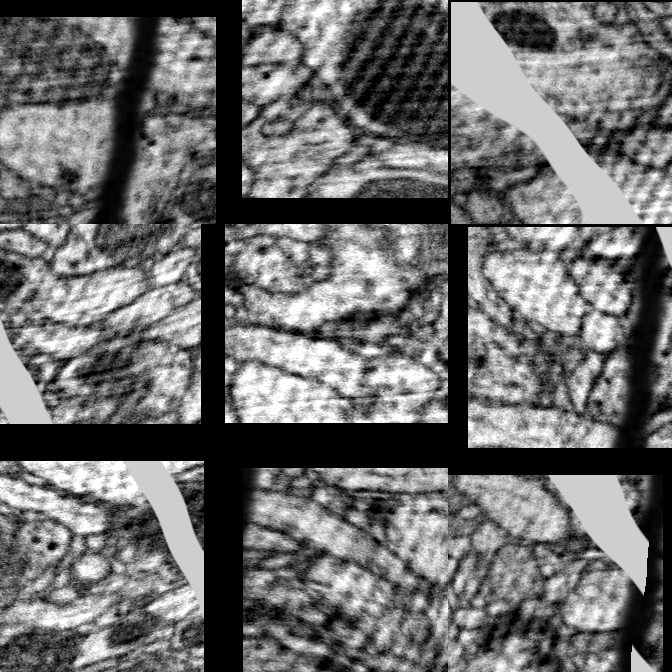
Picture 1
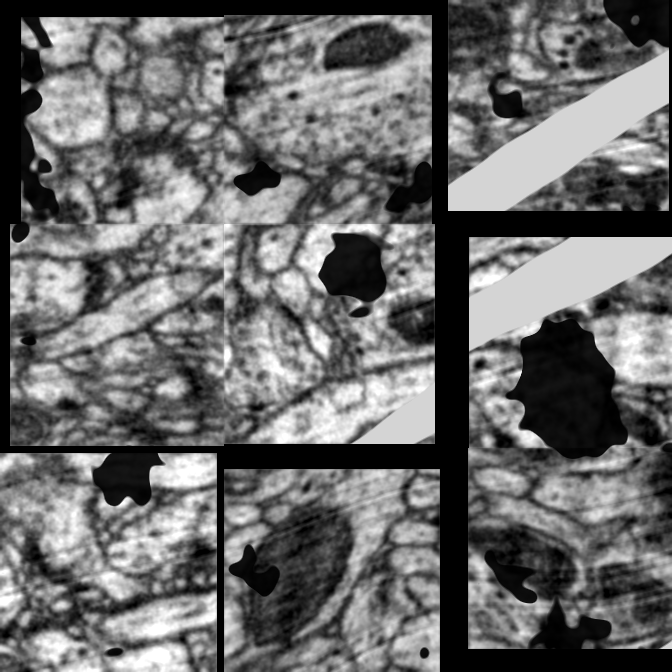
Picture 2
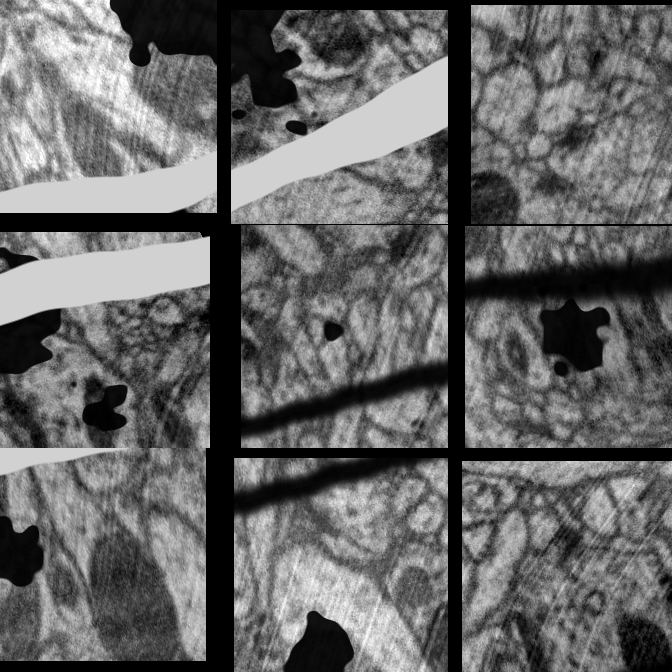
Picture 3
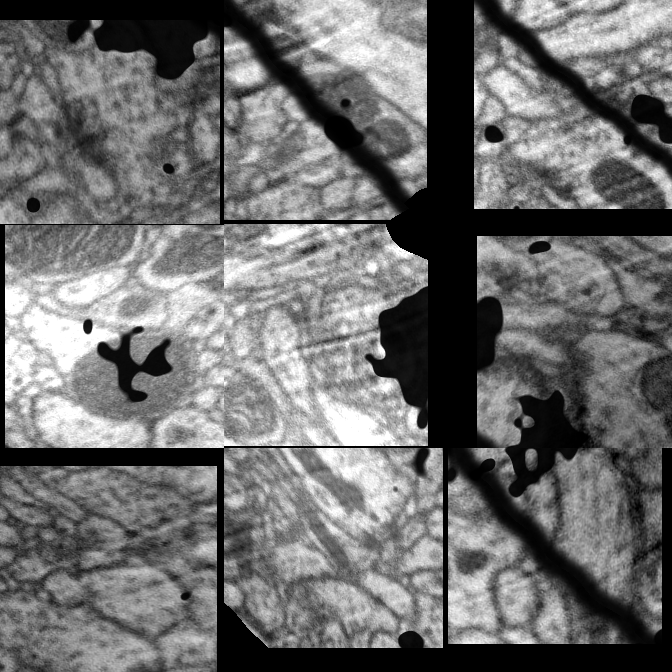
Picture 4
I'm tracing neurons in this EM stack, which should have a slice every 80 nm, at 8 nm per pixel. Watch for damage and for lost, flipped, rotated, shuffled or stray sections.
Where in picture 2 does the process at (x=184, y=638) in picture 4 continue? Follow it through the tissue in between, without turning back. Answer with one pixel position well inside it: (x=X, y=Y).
(x=108, y=55)

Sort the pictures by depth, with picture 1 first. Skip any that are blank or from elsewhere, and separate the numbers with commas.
1, 2, 3, 4

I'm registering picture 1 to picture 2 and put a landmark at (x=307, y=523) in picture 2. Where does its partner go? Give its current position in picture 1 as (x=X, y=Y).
(x=412, y=21)

